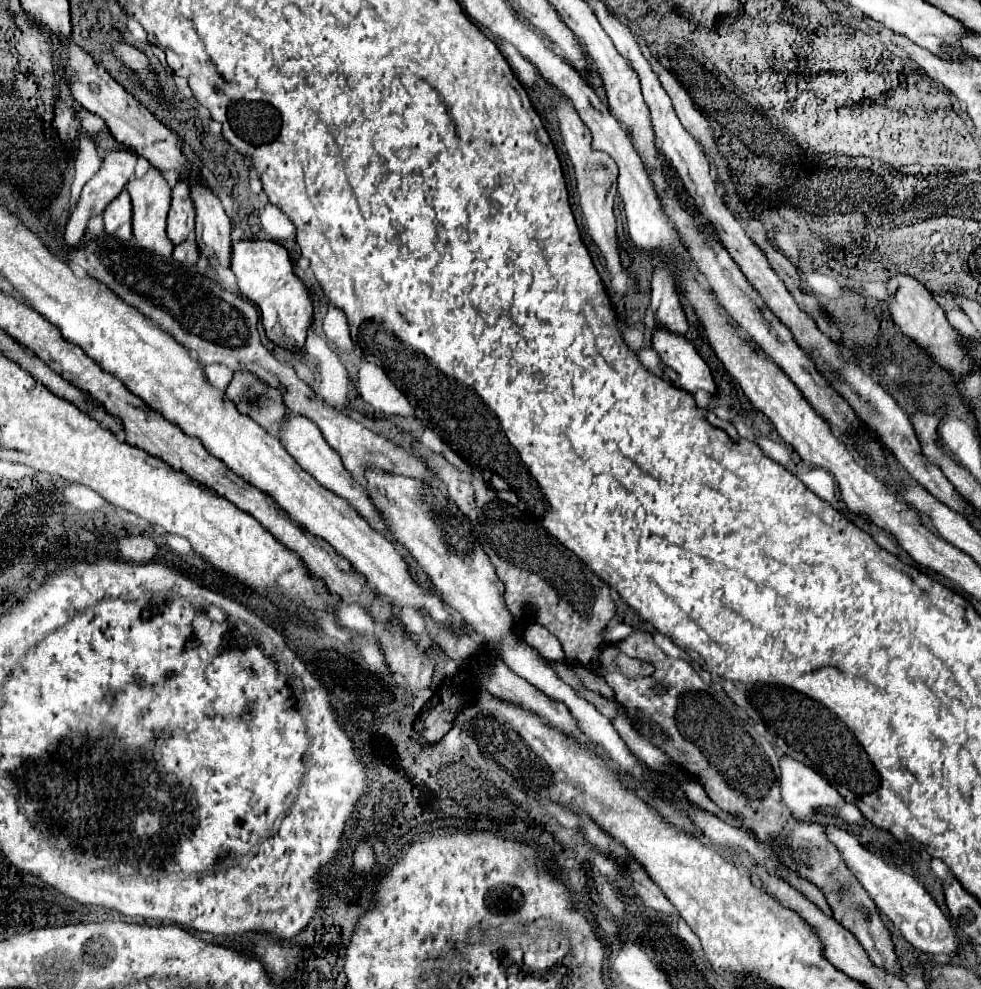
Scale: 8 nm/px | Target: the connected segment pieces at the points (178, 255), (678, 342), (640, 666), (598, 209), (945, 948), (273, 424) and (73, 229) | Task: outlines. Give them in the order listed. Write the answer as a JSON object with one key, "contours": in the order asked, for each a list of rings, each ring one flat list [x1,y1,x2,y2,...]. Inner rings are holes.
{"contours":[[[185,242,185,244,179,244,175,250,173,250,173,260,179,262,179,264,185,264,185,266,191,266,195,264,199,258,199,252,195,248,195,242]],[[657,328,653,332,653,348,661,356,665,376,673,386,689,394,695,394,699,388,707,390,709,394,717,392,709,366,685,336,669,334,667,330]],[[617,656,617,662,621,666,621,672,625,672,625,676,651,676,653,674,653,666,647,664,647,662,639,662,639,660,633,660,633,658,627,658,627,656]],[[557,100,555,102,555,112,559,116,559,126,563,130,565,148,569,152,569,158,571,158,573,168,575,168,577,192,581,196,581,210,583,210,583,216,587,220,589,236,593,238,593,242,603,252,605,262,607,262,607,270,613,276,617,272,623,272,621,250,619,250,617,234,615,234,615,216,613,216,613,198,617,194,615,192,615,176,617,176,615,162,607,154,595,152,591,148,591,134,587,132,587,128,579,120,579,114,575,112,575,108,571,108,571,104,567,104,567,100]],[[827,826,827,834,831,836,831,842,839,848,839,852,843,852,843,858,847,860,847,866,857,876,857,880,863,884,863,888,873,898,877,908,891,918,891,922,901,930,903,938,911,946,915,946,923,952,935,954,935,956,953,956,957,952,959,944,957,944,957,938,953,934,953,928,951,928,949,920,943,916,943,912,939,910,935,900,929,896,929,892,917,882,917,878,903,872,901,868,895,868,895,866,887,864,879,854,869,852,847,830]],[[243,370,235,372,225,390,225,398,231,400,241,414,251,416,259,426,271,432,271,436,279,436,279,428,287,418,287,408,279,388,265,384,255,374]],[[117,150,117,152,109,152,99,168,99,172,83,186,83,192,81,192,81,200,79,204,75,206,73,210,73,216,71,220,67,222,67,228,65,228,65,234,63,234,63,244,67,248,73,248,77,246,83,236,85,236,85,230,87,230,87,224,91,218,95,216,101,216,103,210,111,204,111,200,115,200,121,190,125,188,125,184,129,182,129,178,133,176,133,170,135,170,135,162,137,162,137,156,133,152,127,152,127,150]]]}

